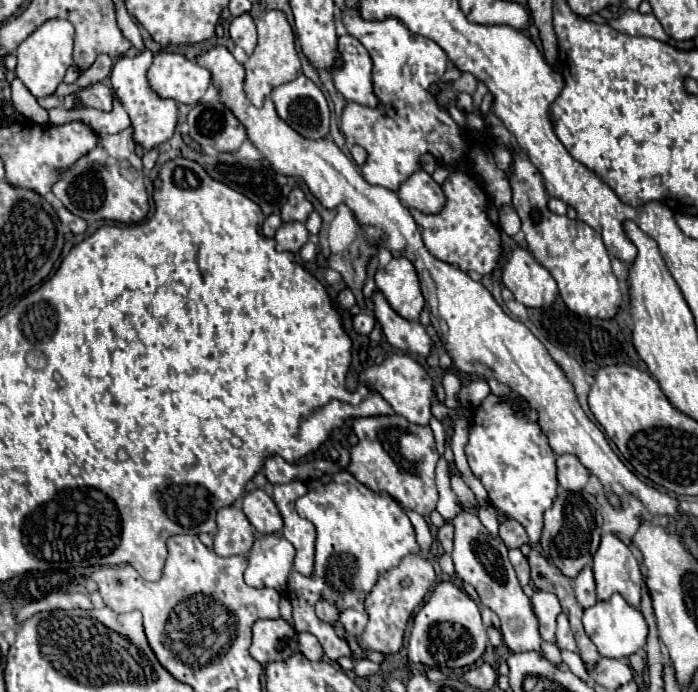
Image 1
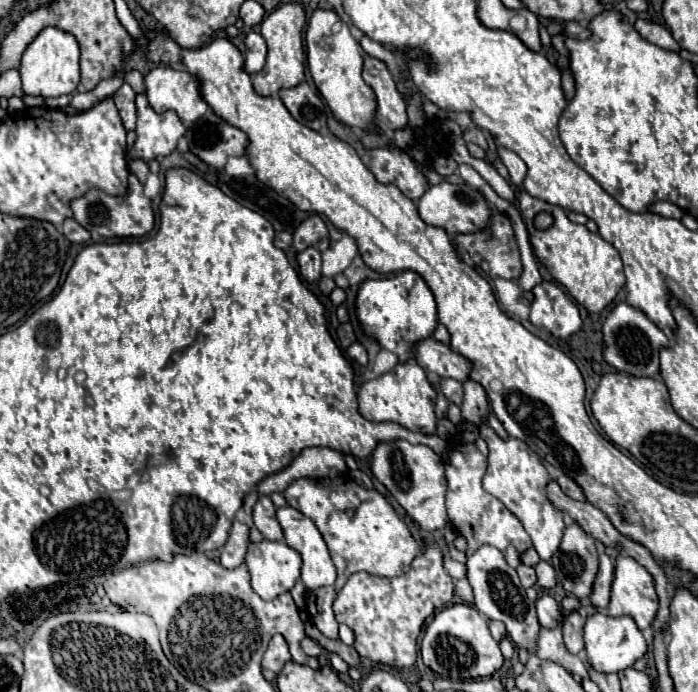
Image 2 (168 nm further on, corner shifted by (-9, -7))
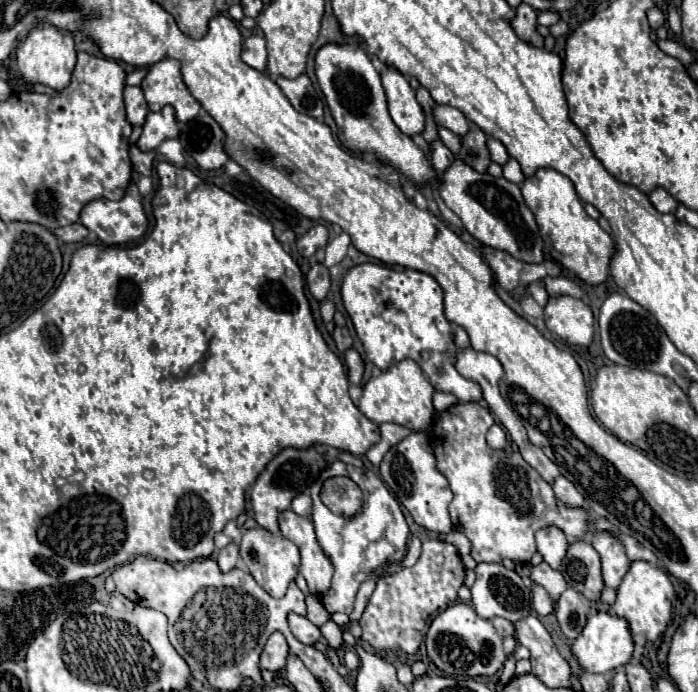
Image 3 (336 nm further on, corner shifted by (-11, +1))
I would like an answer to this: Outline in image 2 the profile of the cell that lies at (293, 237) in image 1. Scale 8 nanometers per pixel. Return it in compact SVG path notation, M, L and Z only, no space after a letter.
M308 247L306 251L300 251L296 255L298 259L298 265L300 265L300 273L302 277L308 281L308 283L316 283L320 279L320 251L316 247Z

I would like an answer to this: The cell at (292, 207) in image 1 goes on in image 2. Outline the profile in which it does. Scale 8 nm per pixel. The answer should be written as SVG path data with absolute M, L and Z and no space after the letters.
M314 213L296 227L296 231L294 231L294 247L296 247L296 251L302 251L302 249L306 249L310 245L316 245L326 235L328 235L328 229L326 229L322 217Z

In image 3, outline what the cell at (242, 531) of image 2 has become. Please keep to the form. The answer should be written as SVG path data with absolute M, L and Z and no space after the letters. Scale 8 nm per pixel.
M230 543L226 545L224 549L220 549L220 555L218 555L218 567L220 571L232 571L234 567L238 567L238 545L236 543Z

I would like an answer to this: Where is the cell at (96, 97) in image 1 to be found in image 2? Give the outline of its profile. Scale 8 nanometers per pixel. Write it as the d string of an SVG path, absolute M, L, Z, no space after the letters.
M122 85L116 93L114 93L114 103L116 103L116 109L120 113L120 119L122 119L122 125L126 127L126 131L134 129L136 125L136 107L134 107L134 91L130 85Z

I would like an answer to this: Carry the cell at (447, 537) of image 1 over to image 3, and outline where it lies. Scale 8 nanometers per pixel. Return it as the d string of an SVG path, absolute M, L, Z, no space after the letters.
M450 531L450 533L446 535L446 541L452 543L452 545L460 551L460 555L470 553L470 549L472 549L472 543L470 543L468 537L466 537L464 533L460 533L460 531Z

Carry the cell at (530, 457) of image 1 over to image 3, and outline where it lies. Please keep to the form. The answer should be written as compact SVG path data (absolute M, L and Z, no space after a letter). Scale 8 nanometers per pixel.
M556 527L540 529L536 533L536 543L538 543L538 551L544 557L544 561L552 569L558 569L562 559L564 559L564 555L566 555L566 549L568 549L566 535L560 529L556 529Z

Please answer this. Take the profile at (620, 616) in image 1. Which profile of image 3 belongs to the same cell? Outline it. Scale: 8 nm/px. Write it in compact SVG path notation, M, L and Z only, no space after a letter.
M598 611L596 615L592 615L588 619L582 633L570 645L572 657L588 673L608 673L612 669L624 667L632 657L632 649L634 649L634 643L632 643L628 623L624 619L620 619L620 617L612 617L612 615L602 613L602 611Z

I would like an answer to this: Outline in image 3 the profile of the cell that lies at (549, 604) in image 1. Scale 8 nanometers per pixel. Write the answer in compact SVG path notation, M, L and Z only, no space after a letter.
M534 585L532 587L532 609L540 615L546 617L552 613L552 601L550 595L546 593L546 589L542 585Z

